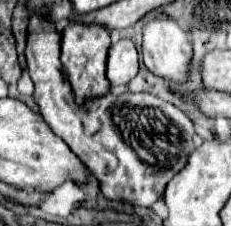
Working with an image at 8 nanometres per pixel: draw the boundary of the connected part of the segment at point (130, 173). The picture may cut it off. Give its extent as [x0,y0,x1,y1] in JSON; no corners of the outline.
[26,16,196,208]

